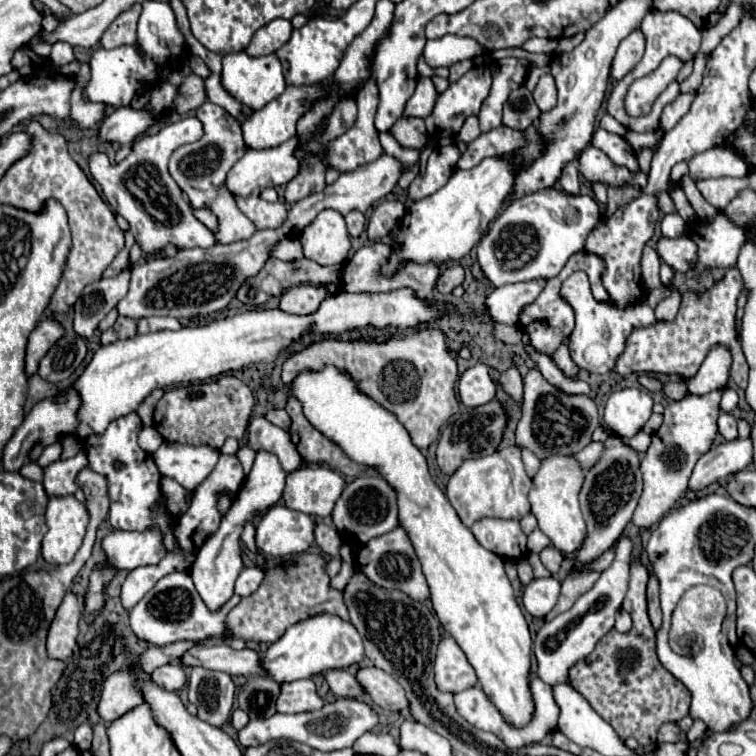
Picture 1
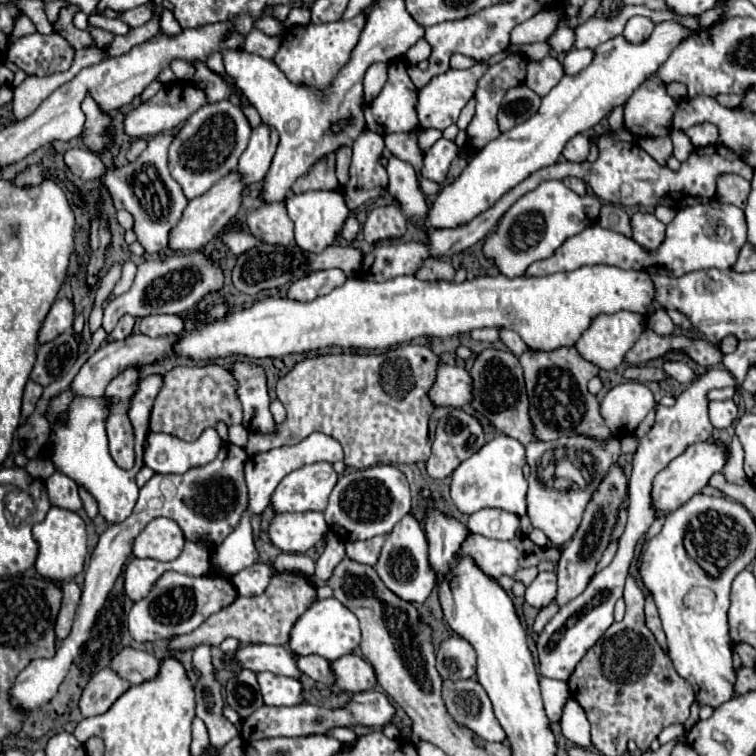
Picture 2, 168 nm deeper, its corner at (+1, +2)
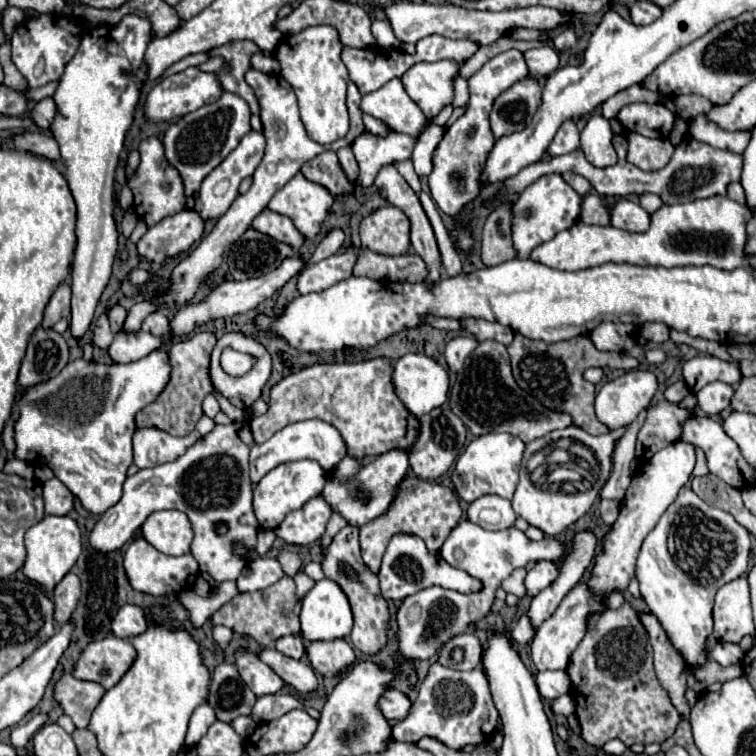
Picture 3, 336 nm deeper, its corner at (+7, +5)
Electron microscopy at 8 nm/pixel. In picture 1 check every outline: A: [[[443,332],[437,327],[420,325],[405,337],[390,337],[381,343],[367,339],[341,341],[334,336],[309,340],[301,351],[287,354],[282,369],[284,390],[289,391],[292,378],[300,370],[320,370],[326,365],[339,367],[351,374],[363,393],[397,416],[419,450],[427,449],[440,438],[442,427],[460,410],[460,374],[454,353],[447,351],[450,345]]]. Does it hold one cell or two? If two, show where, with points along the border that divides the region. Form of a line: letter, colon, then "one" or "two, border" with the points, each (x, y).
A: one

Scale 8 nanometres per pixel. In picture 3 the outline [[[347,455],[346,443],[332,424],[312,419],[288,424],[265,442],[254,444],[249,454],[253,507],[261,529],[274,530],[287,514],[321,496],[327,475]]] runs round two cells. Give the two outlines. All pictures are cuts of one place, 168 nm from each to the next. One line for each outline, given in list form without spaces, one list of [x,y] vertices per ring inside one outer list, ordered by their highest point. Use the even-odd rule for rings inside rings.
[[[318,419],[295,422],[295,424],[288,424],[265,442],[255,443],[252,446],[249,454],[250,480],[253,485],[258,484],[276,466],[304,459],[315,460],[326,472],[326,475],[332,475],[334,467],[345,455],[347,455],[346,443],[338,429],[334,428],[332,424]]]
[[[310,459],[285,462],[270,470],[260,483],[253,485],[253,507],[261,529],[273,531],[287,514],[302,508],[312,498],[321,496],[326,480],[326,472],[320,464]]]

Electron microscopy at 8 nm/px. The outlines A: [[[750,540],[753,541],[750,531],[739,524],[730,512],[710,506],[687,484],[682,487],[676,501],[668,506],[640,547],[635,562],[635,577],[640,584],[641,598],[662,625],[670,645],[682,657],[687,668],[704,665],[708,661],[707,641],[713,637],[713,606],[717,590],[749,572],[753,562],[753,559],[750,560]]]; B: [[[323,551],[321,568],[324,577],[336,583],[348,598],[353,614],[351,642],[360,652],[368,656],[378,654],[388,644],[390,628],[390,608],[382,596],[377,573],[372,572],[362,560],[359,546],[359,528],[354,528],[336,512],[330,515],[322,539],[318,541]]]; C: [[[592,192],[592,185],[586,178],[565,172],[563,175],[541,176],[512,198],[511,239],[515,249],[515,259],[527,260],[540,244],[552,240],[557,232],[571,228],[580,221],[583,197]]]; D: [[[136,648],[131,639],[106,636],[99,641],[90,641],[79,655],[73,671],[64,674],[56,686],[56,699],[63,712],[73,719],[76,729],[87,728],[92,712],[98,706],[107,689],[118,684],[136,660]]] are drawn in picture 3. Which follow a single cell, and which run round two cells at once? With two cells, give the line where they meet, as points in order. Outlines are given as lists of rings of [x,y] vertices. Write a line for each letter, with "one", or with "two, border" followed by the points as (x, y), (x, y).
A: one
B: two, border (346, 524), (333, 537), (327, 547), (322, 550)
C: two, border (562, 175), (561, 177), (582, 197)
D: two, border (69, 673), (79, 679), (95, 681), (107, 688)

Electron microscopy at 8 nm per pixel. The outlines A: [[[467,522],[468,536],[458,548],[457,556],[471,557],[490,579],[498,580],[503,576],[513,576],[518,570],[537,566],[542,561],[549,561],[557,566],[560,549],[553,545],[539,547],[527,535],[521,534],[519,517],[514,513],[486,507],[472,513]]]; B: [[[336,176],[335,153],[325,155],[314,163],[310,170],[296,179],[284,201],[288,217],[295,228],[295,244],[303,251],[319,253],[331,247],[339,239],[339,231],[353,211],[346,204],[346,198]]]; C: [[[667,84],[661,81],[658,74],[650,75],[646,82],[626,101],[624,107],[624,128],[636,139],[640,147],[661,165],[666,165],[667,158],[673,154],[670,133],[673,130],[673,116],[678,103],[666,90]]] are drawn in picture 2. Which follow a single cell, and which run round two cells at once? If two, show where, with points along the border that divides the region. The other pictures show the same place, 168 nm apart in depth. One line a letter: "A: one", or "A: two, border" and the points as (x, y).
A: two, border (469, 532), (477, 532), (494, 539), (508, 539), (517, 532), (519, 533)
B: two, border (339, 189), (319, 188), (299, 193), (291, 192)
C: two, border (668, 136), (640, 137), (637, 140)

